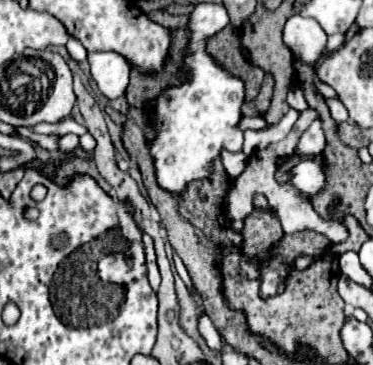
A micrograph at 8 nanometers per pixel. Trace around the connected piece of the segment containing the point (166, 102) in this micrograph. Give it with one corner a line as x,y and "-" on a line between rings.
187,45
183,69
187,75
181,83
165,87
145,105
145,113
155,131
155,137
147,145
157,183
173,197
183,195
191,181
209,179
213,173
213,161
221,151
237,153
243,149
239,121
243,119
241,105
245,99
245,83
241,77
233,75
215,59
207,59
207,51
187,51

